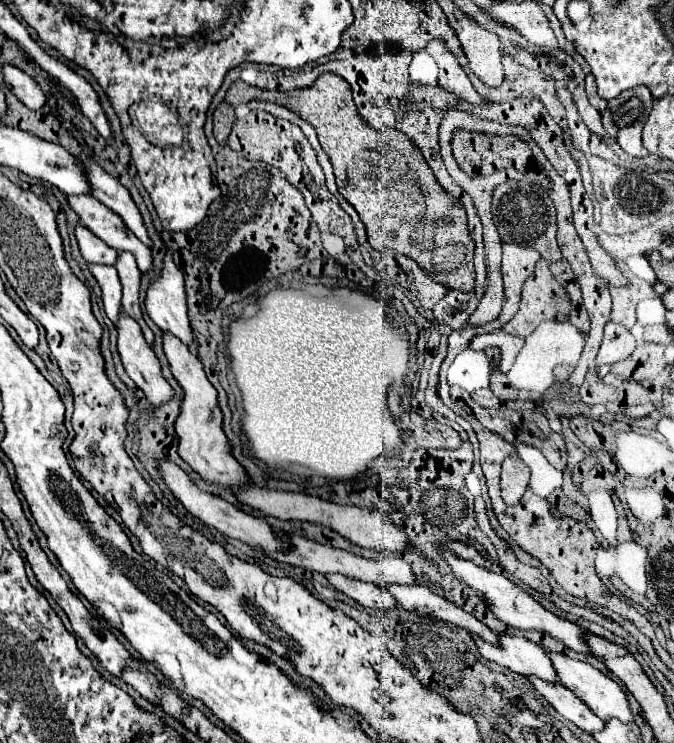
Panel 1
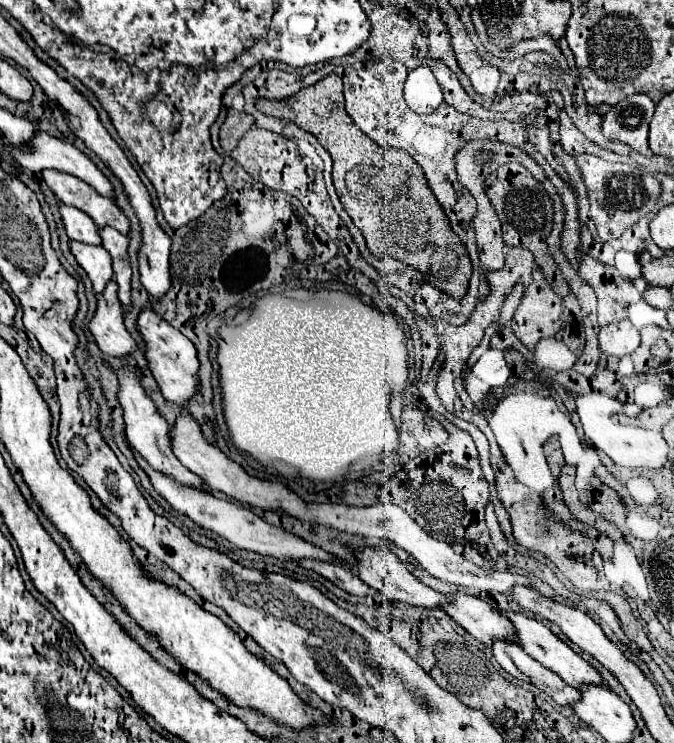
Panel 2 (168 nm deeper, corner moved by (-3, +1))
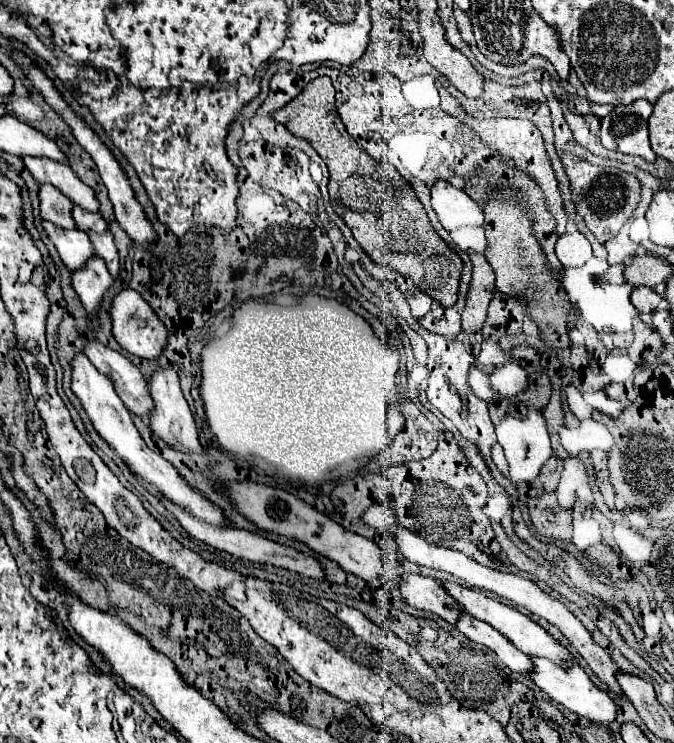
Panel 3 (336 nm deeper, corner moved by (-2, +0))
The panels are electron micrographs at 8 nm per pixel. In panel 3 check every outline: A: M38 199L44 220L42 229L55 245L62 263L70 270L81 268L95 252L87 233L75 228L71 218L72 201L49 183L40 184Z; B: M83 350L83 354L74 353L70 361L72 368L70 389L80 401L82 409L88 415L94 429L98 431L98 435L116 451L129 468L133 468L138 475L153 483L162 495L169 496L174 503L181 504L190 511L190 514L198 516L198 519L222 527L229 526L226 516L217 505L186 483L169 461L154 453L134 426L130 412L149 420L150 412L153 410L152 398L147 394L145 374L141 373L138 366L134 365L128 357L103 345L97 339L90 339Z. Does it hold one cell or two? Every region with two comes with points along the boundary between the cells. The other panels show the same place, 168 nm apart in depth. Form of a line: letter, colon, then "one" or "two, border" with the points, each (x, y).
A: two, border (44, 220), (50, 220), (59, 226), (74, 228)
B: two, border (83, 353), (110, 381), (115, 393), (129, 412)

